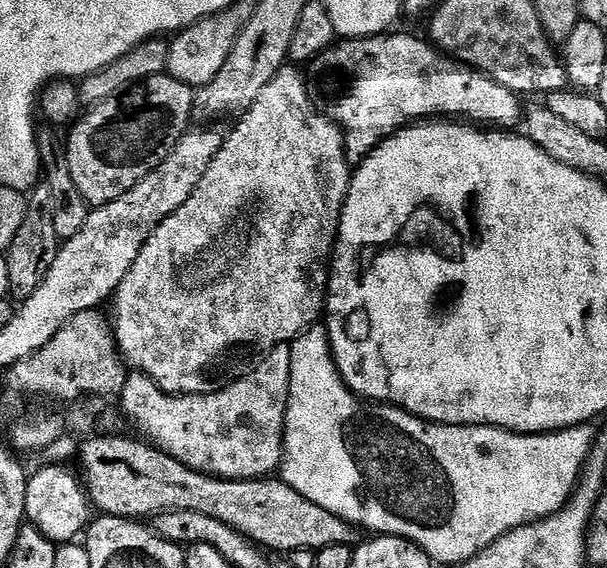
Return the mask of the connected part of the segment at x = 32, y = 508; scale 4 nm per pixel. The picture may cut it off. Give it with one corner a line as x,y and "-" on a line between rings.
43,467
36,475
34,472
27,481
26,518
56,545
70,544
78,540
93,519
93,504
86,486
82,478
72,471
66,471
63,467

